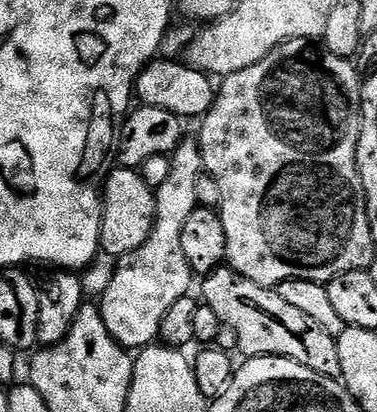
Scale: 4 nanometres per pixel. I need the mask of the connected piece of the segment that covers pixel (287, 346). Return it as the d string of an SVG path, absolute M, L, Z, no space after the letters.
M223 264L201 279L201 301L216 316L222 325L233 328L238 341L237 353L252 358L287 358L320 372L320 376L341 379L340 352L338 339L333 338L316 320L311 320L305 312L299 312L293 304L287 304L279 296L277 289L261 286L231 270Z

